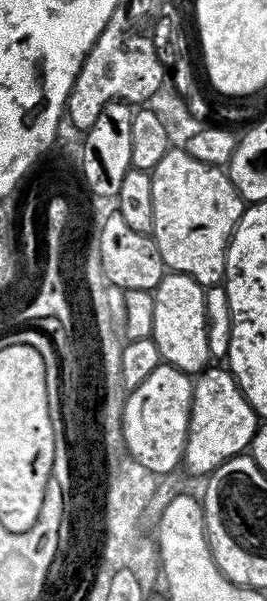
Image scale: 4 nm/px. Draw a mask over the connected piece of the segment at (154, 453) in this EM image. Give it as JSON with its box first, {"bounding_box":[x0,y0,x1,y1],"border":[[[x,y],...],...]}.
{"bounding_box":[121,361,194,477],"border":[[[161,361],[158,366],[147,374],[147,377],[126,394],[125,408],[121,411],[121,435],[125,438],[125,448],[129,456],[139,465],[143,465],[155,477],[169,475],[176,467],[182,466],[185,458],[185,445],[189,441],[189,414],[193,409],[194,380],[189,379],[185,371],[180,371],[180,366],[169,361]]]}

